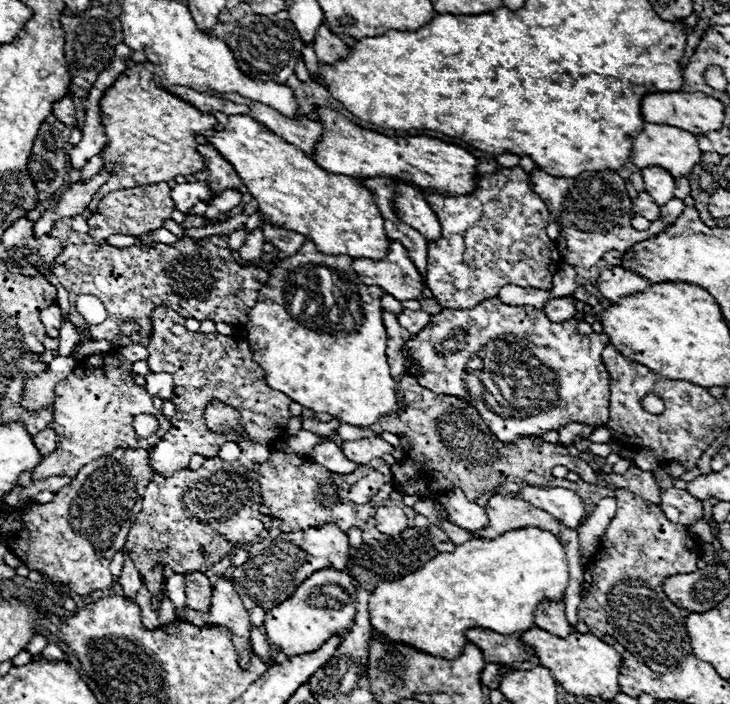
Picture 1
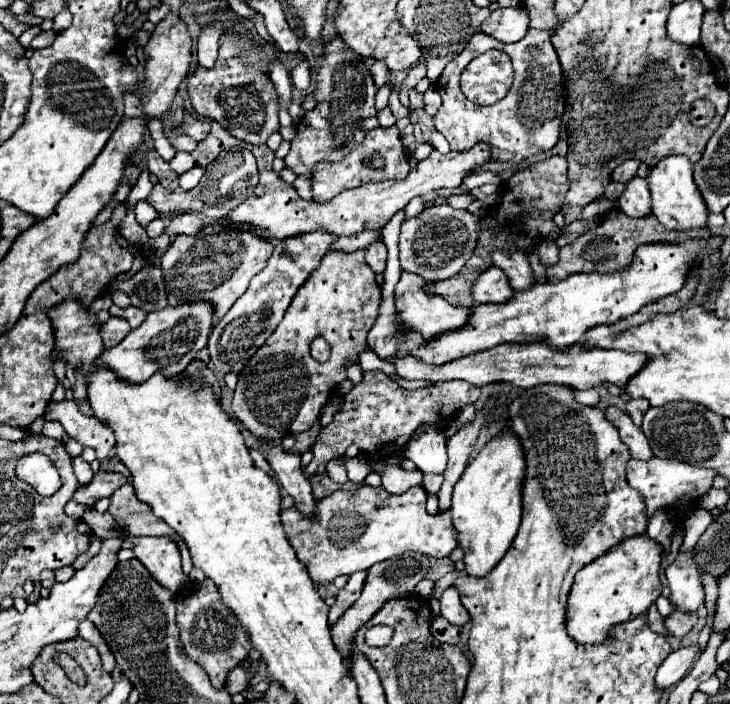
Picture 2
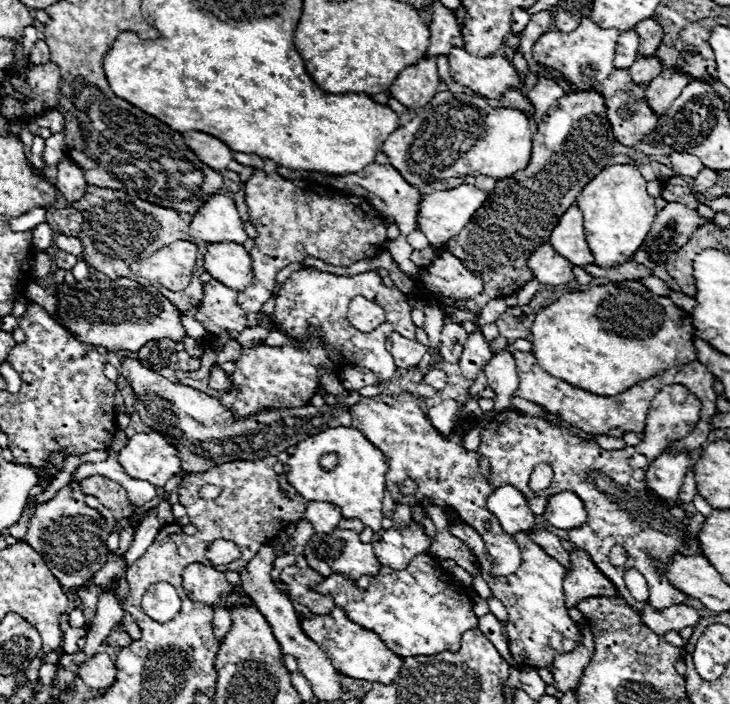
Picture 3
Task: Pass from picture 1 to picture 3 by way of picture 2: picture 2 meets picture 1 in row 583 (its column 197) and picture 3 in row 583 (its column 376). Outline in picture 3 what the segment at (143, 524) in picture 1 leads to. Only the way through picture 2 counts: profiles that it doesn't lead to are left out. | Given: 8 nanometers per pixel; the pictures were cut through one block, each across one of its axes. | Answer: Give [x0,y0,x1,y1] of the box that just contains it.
[182,562,234,606]

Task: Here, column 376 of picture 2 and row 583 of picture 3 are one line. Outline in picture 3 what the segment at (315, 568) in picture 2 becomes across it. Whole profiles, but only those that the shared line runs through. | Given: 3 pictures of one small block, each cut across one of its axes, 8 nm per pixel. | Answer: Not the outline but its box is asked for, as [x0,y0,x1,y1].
[480,532,582,668]

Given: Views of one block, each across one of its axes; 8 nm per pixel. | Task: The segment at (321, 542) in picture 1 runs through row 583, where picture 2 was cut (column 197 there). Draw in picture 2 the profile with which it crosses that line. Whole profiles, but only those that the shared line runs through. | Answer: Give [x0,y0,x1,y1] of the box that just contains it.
[160,224,272,326]

